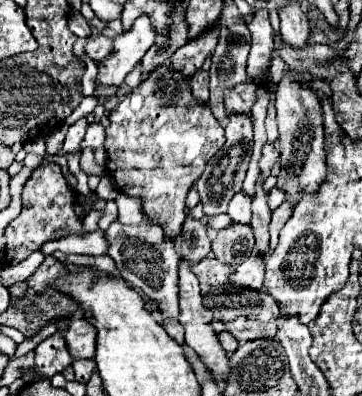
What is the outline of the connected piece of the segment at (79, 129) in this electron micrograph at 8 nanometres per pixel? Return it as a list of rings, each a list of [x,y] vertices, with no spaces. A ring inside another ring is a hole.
[[[82,117],[82,119],[78,119],[74,125],[68,127],[68,133],[66,133],[66,139],[64,139],[64,151],[66,151],[66,153],[76,153],[76,151],[80,151],[80,141],[84,139],[84,133],[86,133],[88,125],[90,125],[88,119]]]

